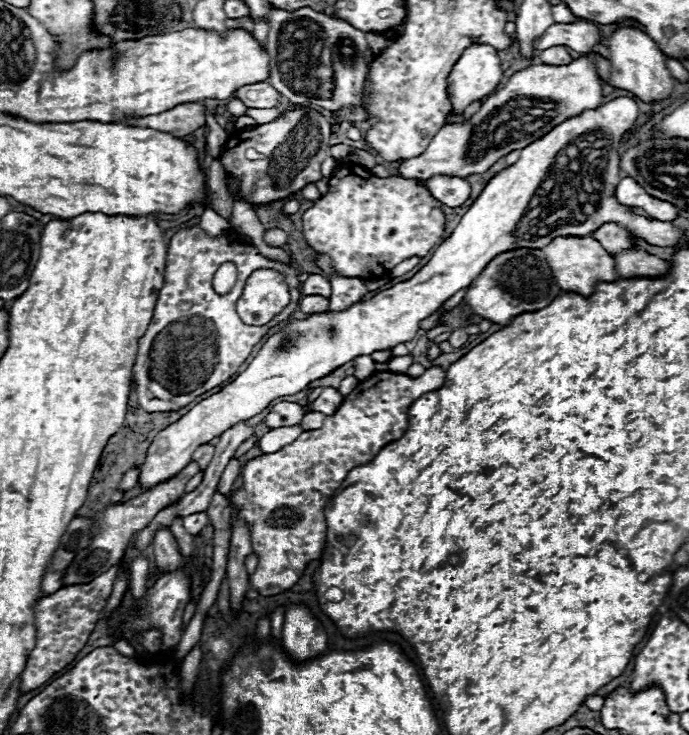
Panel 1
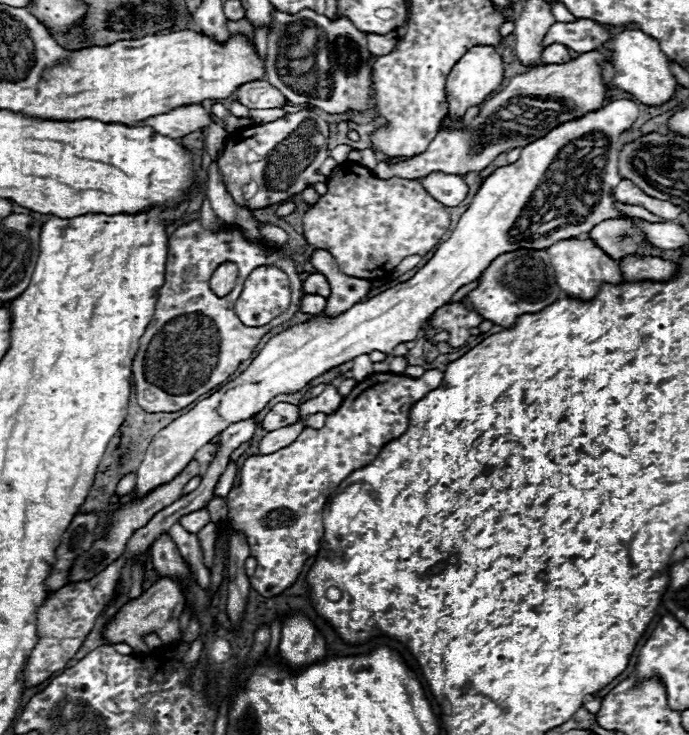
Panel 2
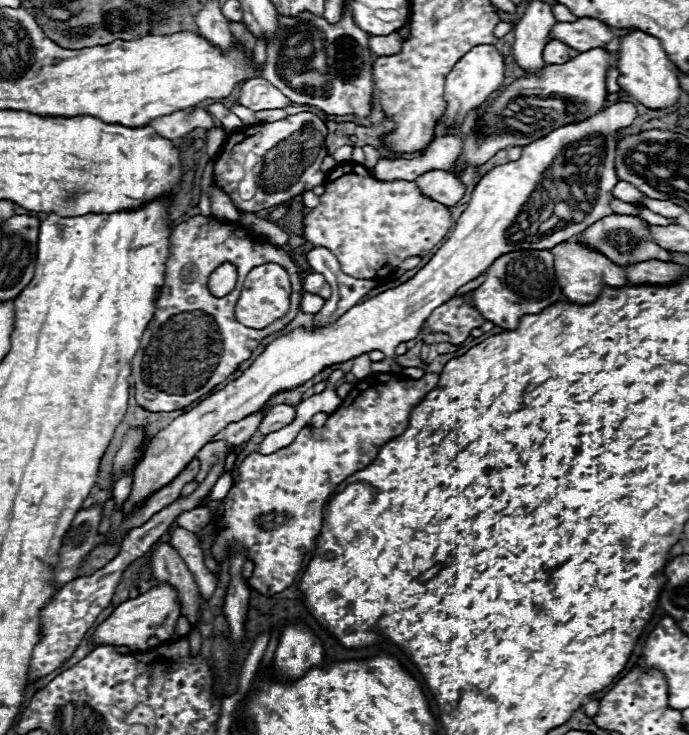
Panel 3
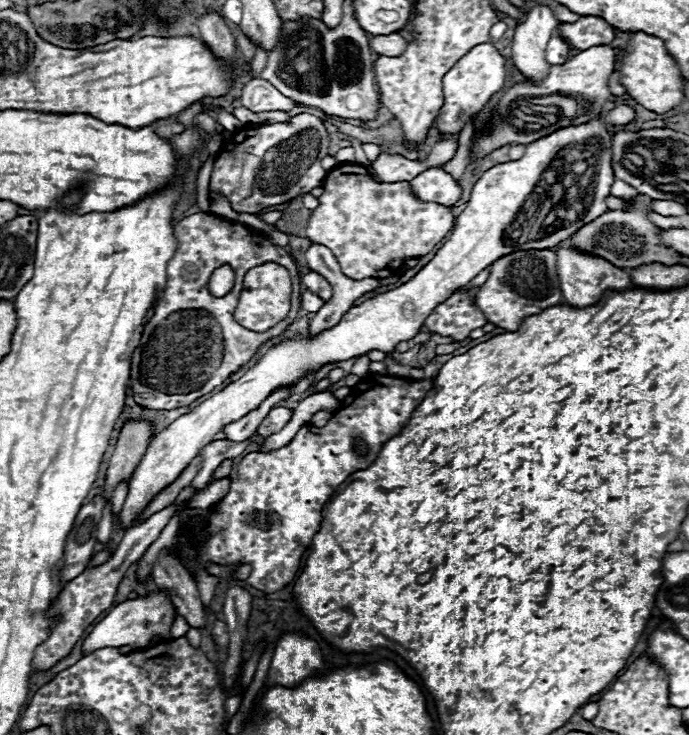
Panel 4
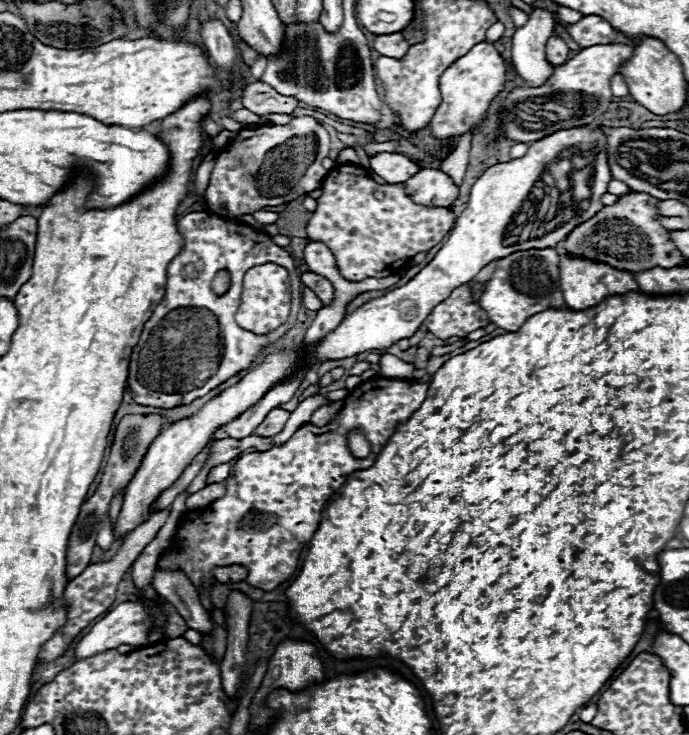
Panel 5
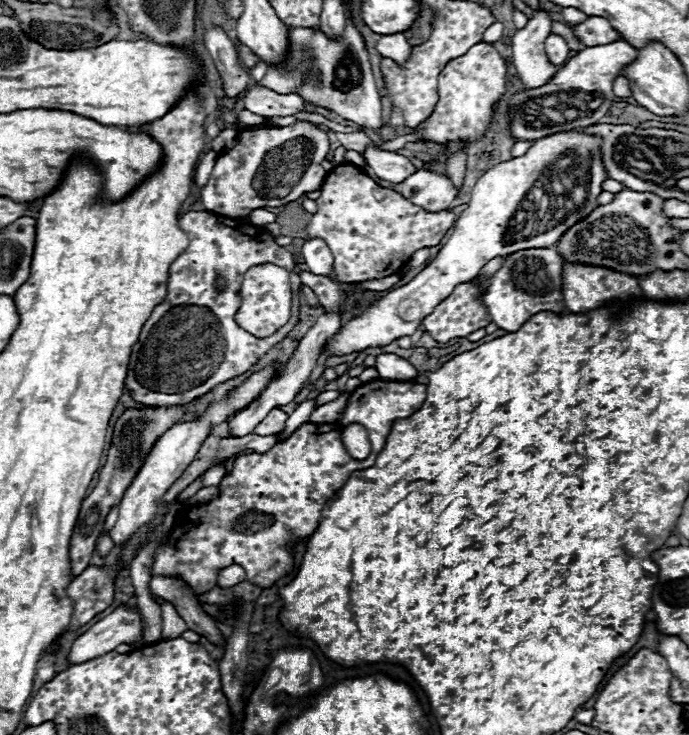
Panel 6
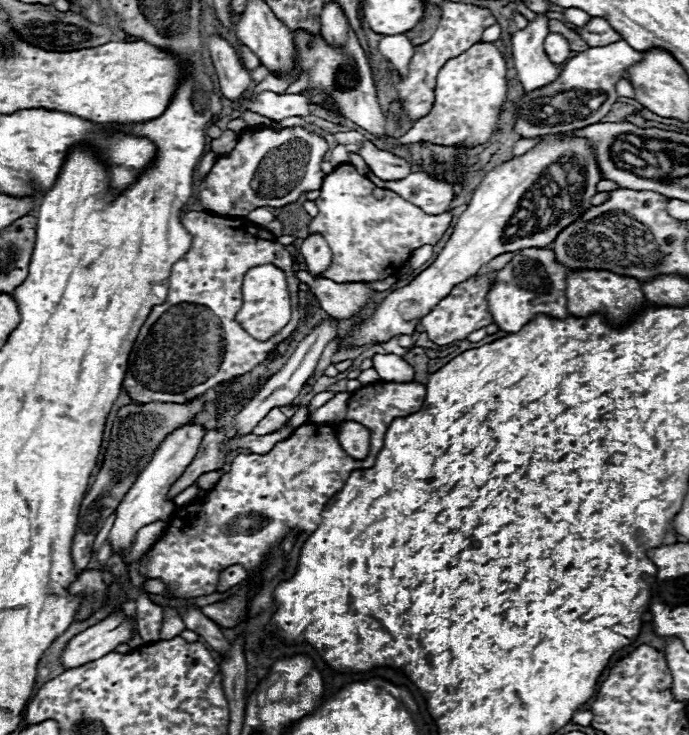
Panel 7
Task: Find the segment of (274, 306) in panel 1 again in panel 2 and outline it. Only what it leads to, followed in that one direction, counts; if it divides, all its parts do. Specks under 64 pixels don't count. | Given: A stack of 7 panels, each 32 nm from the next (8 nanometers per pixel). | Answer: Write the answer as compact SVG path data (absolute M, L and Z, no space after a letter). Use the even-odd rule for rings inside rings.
M262 266L250 272L242 296L236 302L236 316L246 326L264 326L280 316L290 304L288 276L274 268Z

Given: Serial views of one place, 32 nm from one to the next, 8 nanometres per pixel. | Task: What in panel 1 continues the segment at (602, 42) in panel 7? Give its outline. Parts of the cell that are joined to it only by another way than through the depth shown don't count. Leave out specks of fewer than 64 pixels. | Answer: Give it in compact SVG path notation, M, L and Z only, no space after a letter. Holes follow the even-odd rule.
M574 22L574 24L552 24L538 40L534 40L534 48L546 50L552 46L570 46L576 52L590 52L592 46L600 42L598 28L592 22Z

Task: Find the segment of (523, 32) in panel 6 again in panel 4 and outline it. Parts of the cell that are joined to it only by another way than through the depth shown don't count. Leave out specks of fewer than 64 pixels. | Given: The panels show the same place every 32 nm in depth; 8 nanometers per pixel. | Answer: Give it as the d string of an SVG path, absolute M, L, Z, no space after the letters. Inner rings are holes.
M534 2L526 12L524 22L516 26L512 60L526 78L540 82L548 74L550 64L544 60L544 50L556 24L558 20L554 18L552 10Z

